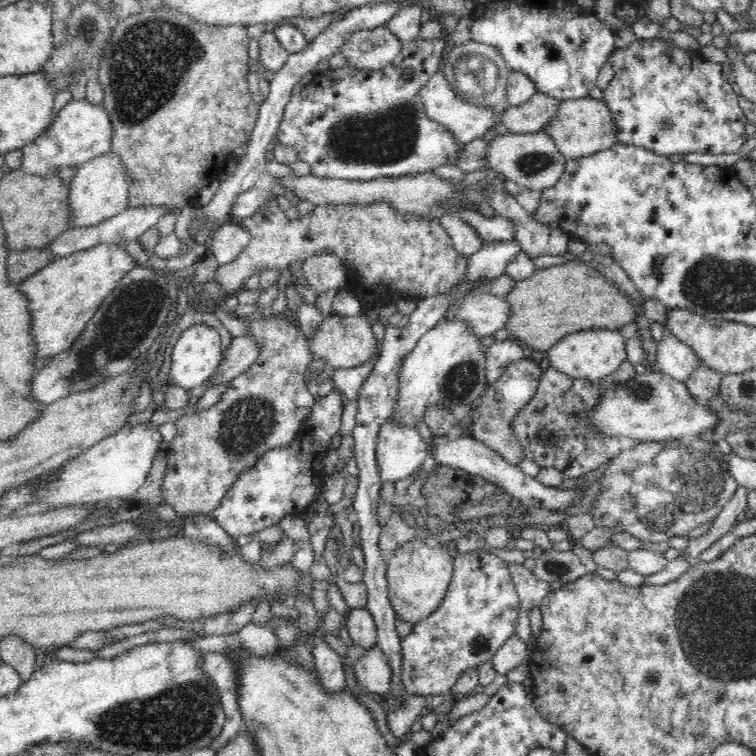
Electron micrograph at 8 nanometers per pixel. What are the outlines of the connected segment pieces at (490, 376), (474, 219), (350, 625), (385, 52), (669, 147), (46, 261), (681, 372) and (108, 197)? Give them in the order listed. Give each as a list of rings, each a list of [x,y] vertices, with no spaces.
[[[511,337],[494,342],[484,350],[484,357],[486,357],[487,386],[490,386],[502,376],[506,366],[524,358],[519,342]]]
[[[463,208],[456,214],[462,221],[475,228],[475,231],[482,237],[483,242],[508,240],[508,238],[515,235],[513,222],[509,222],[509,218],[505,218],[501,214],[486,216],[478,211],[471,212]]]
[[[356,607],[351,609],[344,618],[349,637],[353,643],[362,646],[364,649],[376,644],[378,637],[376,634],[376,623],[374,617],[367,608]]]
[[[382,25],[356,31],[340,46],[340,52],[346,56],[347,65],[352,68],[381,70],[399,56],[401,46],[401,40],[388,26]]]
[[[637,38],[626,48],[616,46],[608,58],[614,77],[602,88],[602,101],[612,113],[616,125],[616,143],[641,146],[660,156],[706,152],[706,154],[734,154],[744,142],[744,122],[747,111],[739,105],[739,95],[722,76],[721,64],[706,61],[701,52],[678,48],[669,38]]]
[[[100,243],[70,256],[52,258],[46,246],[7,253],[8,281],[18,284],[28,298],[31,314],[30,330],[36,346],[35,358],[52,358],[71,348],[88,320],[94,316],[104,298],[116,289],[116,284],[138,266],[124,246]]]
[[[665,333],[658,343],[657,365],[662,373],[686,383],[688,377],[704,364],[687,344],[680,342],[674,335]]]
[[[116,153],[97,156],[76,168],[68,184],[69,209],[72,211],[68,221],[71,222],[71,228],[96,226],[125,211],[129,206],[128,182],[130,177]]]

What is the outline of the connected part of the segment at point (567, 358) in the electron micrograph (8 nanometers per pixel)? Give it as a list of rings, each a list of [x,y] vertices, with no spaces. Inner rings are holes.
[[[588,329],[578,333],[566,334],[555,346],[548,348],[547,360],[550,367],[562,371],[574,378],[596,382],[611,375],[626,360],[625,337],[618,330]]]

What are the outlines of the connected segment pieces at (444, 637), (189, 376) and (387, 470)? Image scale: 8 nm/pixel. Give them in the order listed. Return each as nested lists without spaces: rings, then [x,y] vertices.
[[[484,549],[454,556],[452,580],[438,608],[400,640],[403,688],[410,696],[449,697],[465,670],[490,661],[516,632],[519,599],[508,564]]]
[[[204,323],[193,324],[181,332],[176,344],[172,346],[169,381],[191,391],[200,391],[204,382],[215,374],[216,366],[219,366],[220,356],[223,354],[220,342],[222,340],[216,329]]]
[[[386,422],[376,446],[378,471],[383,483],[396,483],[418,472],[427,448],[417,428]]]

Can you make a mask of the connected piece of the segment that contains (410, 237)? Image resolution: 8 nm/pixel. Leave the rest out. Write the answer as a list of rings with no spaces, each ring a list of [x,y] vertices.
[[[269,196],[266,200],[260,210],[239,222],[250,233],[246,248],[231,262],[218,263],[214,271],[212,282],[218,285],[222,297],[236,294],[245,288],[248,278],[263,270],[282,272],[298,260],[304,262],[322,253],[334,253],[340,259],[344,271],[352,279],[347,289],[360,299],[364,313],[368,308],[395,304],[396,300],[416,302],[440,293],[451,297],[462,287],[472,295],[488,293],[504,297],[516,284],[506,272],[502,272],[498,278],[469,282],[468,258],[455,249],[438,216],[406,216],[384,200],[370,205],[314,205],[312,213],[288,220],[278,200]]]

